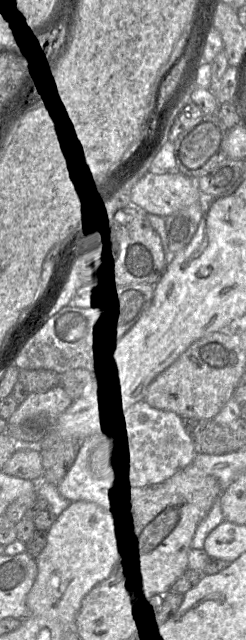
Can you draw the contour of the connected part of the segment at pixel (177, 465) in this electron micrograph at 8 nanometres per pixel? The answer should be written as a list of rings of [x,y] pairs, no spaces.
[[[142,401],[123,419],[123,435],[118,454],[118,476],[122,481],[131,484],[160,484],[192,464],[195,455],[192,436],[185,430],[182,418],[176,413],[154,408]]]

